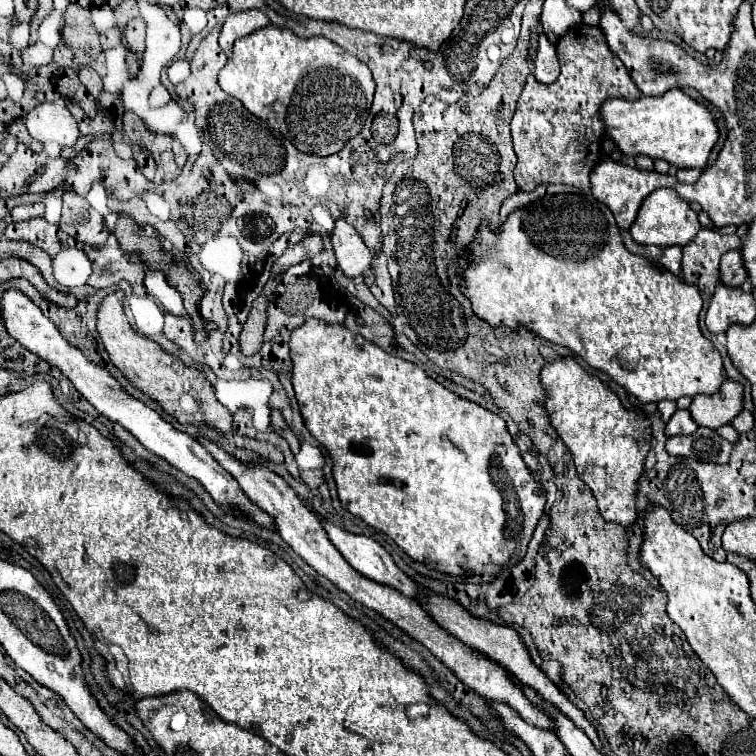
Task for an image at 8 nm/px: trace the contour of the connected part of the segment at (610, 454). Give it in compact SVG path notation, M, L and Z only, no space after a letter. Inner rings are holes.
M573 358L545 364L541 374L545 410L559 438L573 454L579 478L591 488L599 514L621 526L635 522L635 484L643 474L643 460L651 450L651 422L621 406L619 398L597 376L585 372Z

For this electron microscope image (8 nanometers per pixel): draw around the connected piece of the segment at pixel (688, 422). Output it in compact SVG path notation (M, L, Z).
M677 410L669 422L665 424L665 434L667 436L677 436L677 434L693 434L697 430L697 424L693 422L689 410Z

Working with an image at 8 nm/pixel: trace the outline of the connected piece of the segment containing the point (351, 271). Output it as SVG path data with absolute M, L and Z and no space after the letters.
M337 220L331 232L331 244L335 250L337 264L347 278L359 278L371 268L371 252L363 244L357 230L345 220Z

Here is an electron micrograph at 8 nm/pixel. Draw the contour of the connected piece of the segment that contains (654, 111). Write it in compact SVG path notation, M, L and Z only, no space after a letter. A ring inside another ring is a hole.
M679 88L663 96L643 96L635 102L611 98L601 106L601 120L605 124L605 134L625 156L635 158L645 154L649 158L661 158L677 168L705 168L719 136L711 112Z

